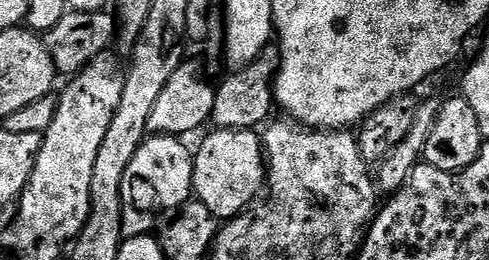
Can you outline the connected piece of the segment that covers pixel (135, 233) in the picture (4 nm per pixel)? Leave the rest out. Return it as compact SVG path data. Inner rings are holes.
M150 136L129 161L121 183L122 235L124 240L150 234L160 211L178 210L192 196L194 156L178 136Z

